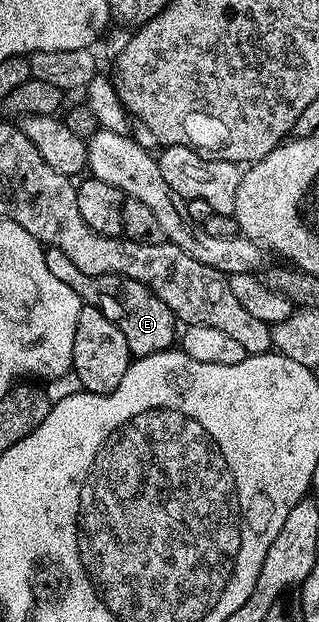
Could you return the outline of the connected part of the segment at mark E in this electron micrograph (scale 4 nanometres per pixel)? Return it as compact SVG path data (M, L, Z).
M47 248L44 256L50 273L54 273L58 281L66 281L66 285L70 285L74 293L78 293L81 301L106 313L106 317L110 317L110 321L114 321L114 325L122 329L122 337L126 337L126 345L131 349L133 356L173 350L178 339L178 320L166 305L166 301L159 299L149 287L121 275L82 273L82 269L78 269L78 265L74 265L74 261L70 261L66 253L62 253L62 249Z

